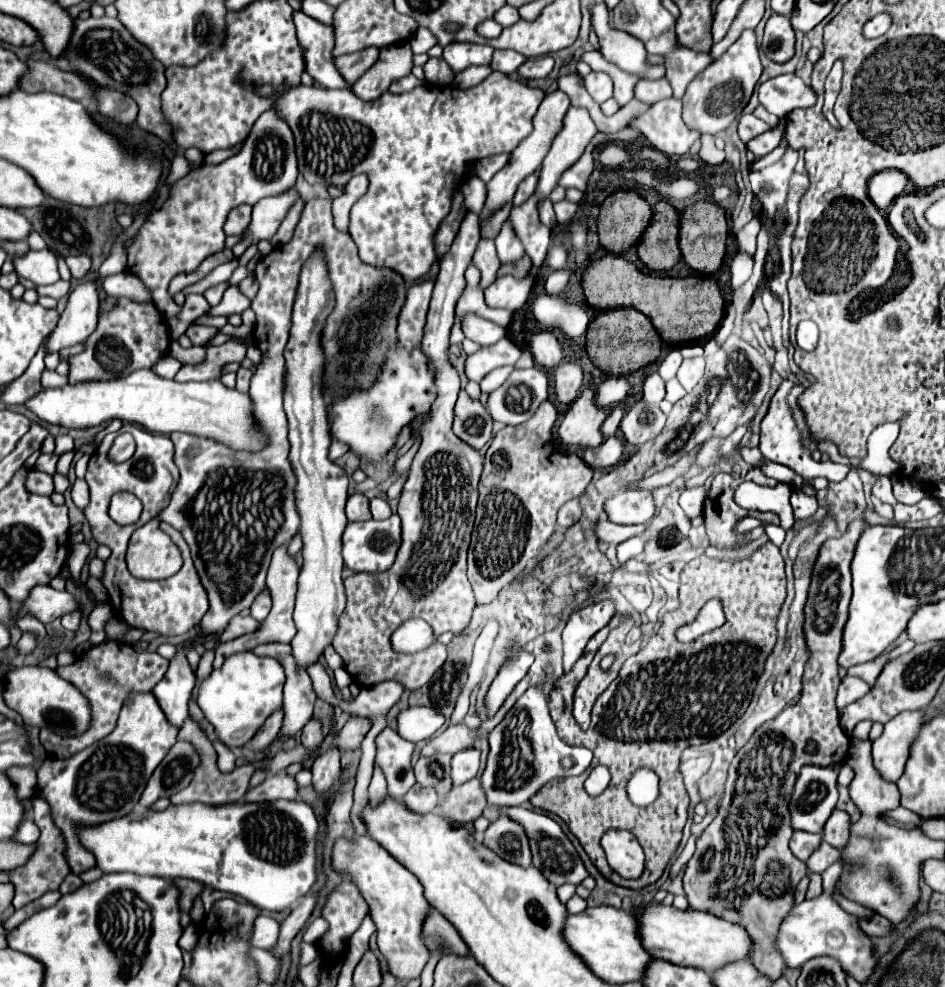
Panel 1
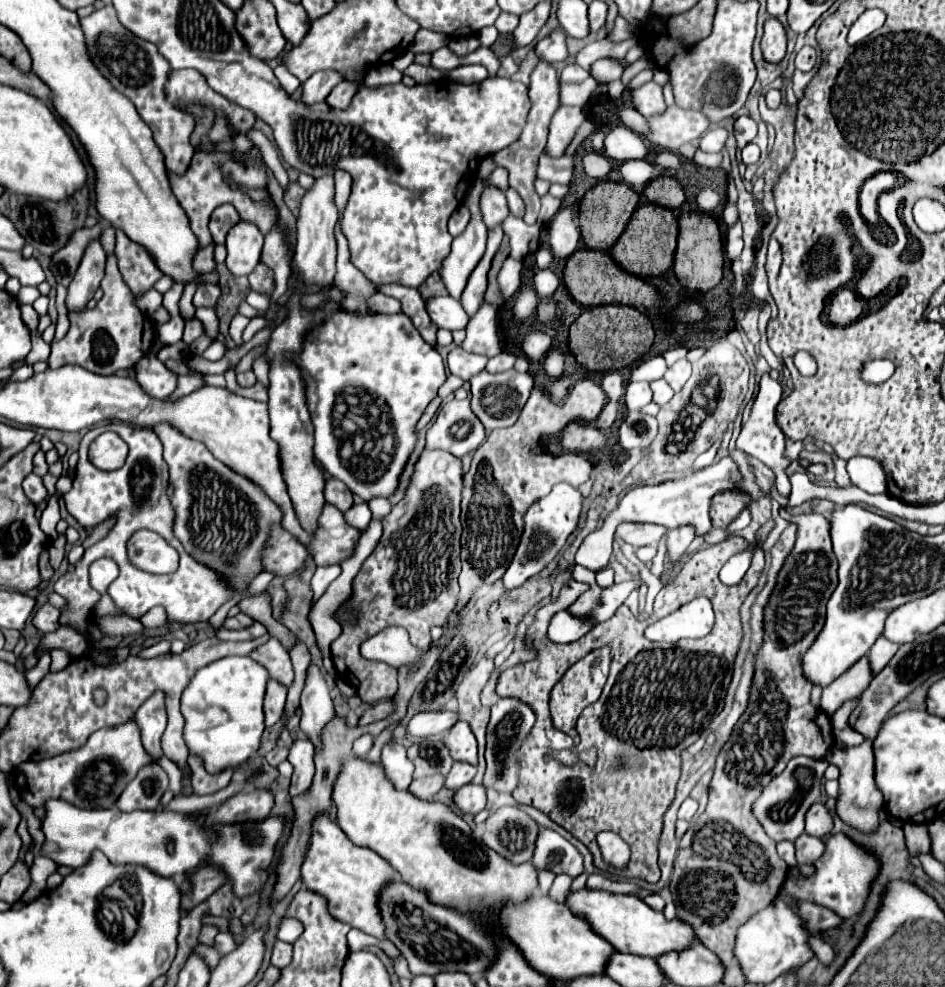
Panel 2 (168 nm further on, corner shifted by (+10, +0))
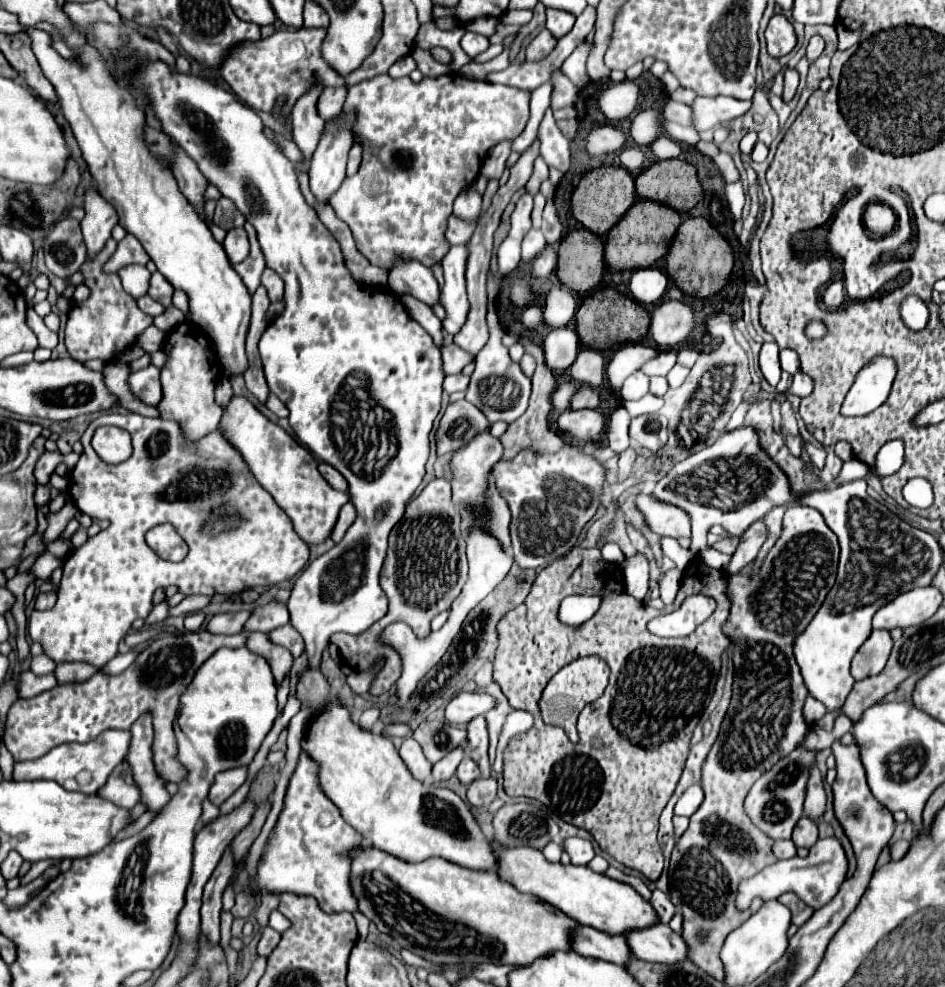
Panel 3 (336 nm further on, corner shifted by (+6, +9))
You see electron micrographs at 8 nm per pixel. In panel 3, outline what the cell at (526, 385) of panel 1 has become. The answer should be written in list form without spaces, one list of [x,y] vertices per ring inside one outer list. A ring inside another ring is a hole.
[[[491,272],[488,275],[487,282],[487,324],[489,329],[489,341],[487,345],[479,351],[477,359],[475,359],[475,371],[471,375],[471,383],[467,387],[467,401],[473,403],[477,409],[481,409],[485,413],[485,417],[489,419],[489,423],[497,423],[497,421],[505,421],[505,423],[513,423],[517,417],[521,417],[527,409],[529,403],[529,393],[531,393],[531,379],[521,371],[519,363],[509,359],[507,347],[502,343],[502,337],[505,332],[502,329],[496,307],[497,286]]]

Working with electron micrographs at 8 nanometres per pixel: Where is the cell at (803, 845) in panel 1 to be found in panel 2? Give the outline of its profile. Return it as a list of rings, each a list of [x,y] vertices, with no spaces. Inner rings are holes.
[[[779,842],[779,844],[777,844],[777,852],[779,852],[779,856],[787,862],[787,866],[789,866],[789,868],[797,866],[795,852],[793,852],[793,842]]]

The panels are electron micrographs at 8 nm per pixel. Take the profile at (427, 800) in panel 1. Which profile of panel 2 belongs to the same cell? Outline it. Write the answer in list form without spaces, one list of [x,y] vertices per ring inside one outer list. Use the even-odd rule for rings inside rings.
[[[433,774],[433,776],[427,776],[427,778],[419,778],[419,780],[413,780],[413,784],[409,786],[409,790],[417,796],[417,798],[425,798],[425,800],[431,800],[439,790],[441,786],[445,784],[445,776],[441,774]]]

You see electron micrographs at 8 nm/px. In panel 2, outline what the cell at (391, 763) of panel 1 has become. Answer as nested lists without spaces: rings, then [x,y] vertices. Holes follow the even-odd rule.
[[[389,742],[383,748],[381,764],[385,768],[385,774],[393,780],[395,788],[401,788],[401,790],[409,788],[415,768],[413,768],[413,762],[407,758],[405,746],[401,746],[397,742]]]

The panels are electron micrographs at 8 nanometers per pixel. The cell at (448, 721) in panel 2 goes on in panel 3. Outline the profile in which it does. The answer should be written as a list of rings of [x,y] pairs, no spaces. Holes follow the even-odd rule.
[[[459,693],[445,709],[445,719],[453,725],[465,725],[473,717],[483,715],[495,705],[495,699],[487,693]]]

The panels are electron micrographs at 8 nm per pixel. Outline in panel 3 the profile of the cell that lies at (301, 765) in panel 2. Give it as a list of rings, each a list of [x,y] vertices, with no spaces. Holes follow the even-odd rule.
[[[301,751],[299,763],[295,773],[291,775],[287,795],[285,795],[285,807],[279,815],[279,823],[275,825],[275,833],[269,839],[269,847],[257,867],[255,877],[255,889],[257,891],[273,891],[273,893],[285,893],[293,891],[295,895],[311,895],[321,903],[321,909],[327,913],[357,913],[357,899],[353,899],[353,891],[349,887],[349,855],[351,851],[357,851],[357,847],[369,847],[369,843],[343,821],[339,815],[339,809],[329,801],[329,797],[319,789],[319,765],[313,761],[305,751]]]

